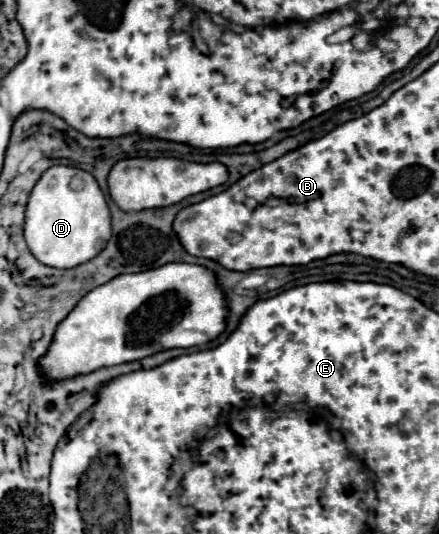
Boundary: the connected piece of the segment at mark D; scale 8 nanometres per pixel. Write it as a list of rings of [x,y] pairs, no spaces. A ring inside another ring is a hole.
[[[52,165],[34,185],[26,205],[24,237],[34,257],[56,269],[70,269],[90,261],[112,235],[110,209],[96,179],[78,167]]]

